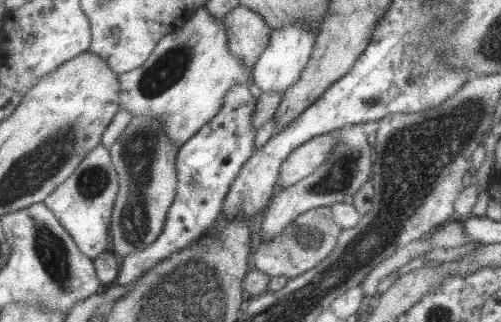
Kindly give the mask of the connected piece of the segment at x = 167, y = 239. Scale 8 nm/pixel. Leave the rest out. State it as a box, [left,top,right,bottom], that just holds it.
[120,85,260,285]

